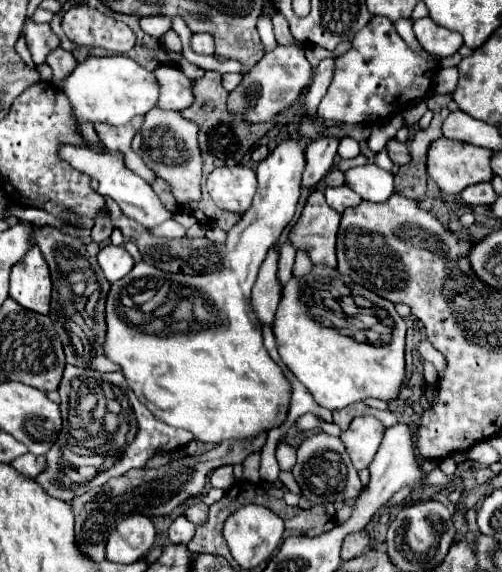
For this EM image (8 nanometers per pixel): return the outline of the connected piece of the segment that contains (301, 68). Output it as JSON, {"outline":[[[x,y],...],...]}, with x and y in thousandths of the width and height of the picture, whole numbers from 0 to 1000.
{"outline":[[[598,75],[554,79],[546,89],[530,93],[498,128],[486,131],[482,145],[454,170],[454,191],[462,198],[486,198],[502,208],[502,215],[534,212],[594,173],[602,156],[614,149],[618,135],[622,114],[606,100],[606,82]]]}

